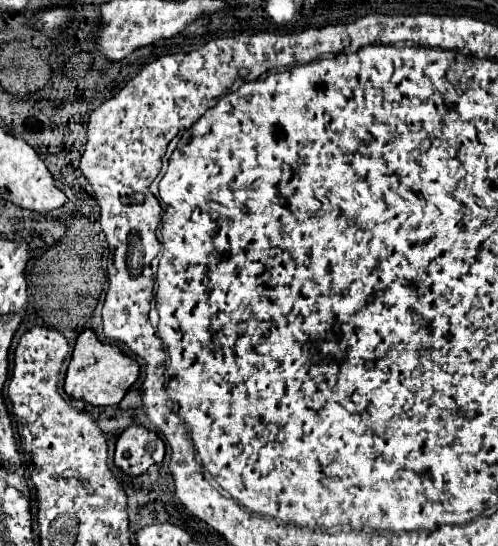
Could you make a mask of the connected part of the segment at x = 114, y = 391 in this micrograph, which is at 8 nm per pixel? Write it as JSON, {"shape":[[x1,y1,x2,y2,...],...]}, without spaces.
{"shape":[[83,330,77,336,75,350,65,374,65,392,71,398,83,400,85,404,91,406,109,406,121,402,129,386,137,380,137,376,139,376,139,364,135,360,125,356,115,346,101,344,93,330]]}

